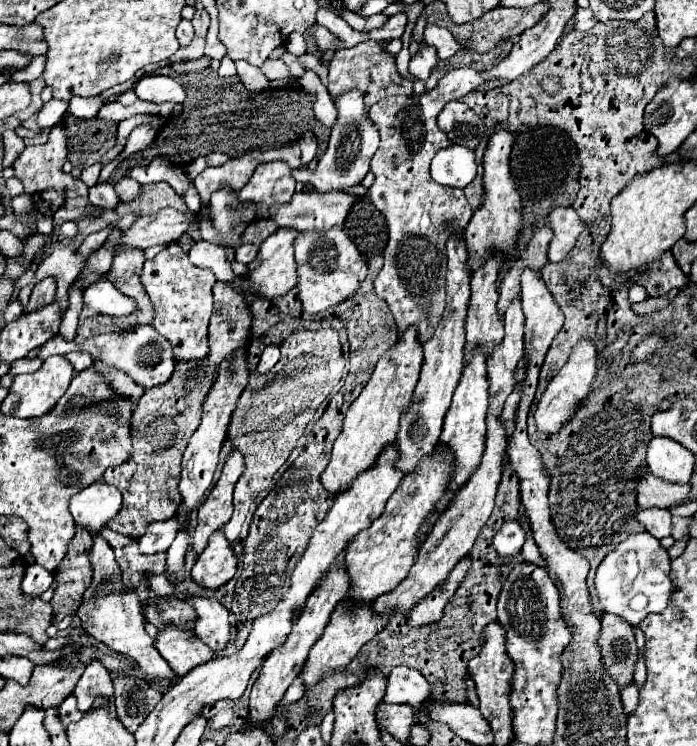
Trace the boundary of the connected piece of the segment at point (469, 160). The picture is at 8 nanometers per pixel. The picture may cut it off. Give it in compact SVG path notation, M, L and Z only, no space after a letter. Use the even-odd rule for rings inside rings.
M458 144L446 146L446 150L438 150L438 154L432 158L430 174L438 184L464 188L476 176L474 152Z

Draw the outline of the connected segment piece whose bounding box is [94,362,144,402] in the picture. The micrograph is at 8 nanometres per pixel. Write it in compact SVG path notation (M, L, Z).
M94 362L94 368L106 376L106 380L112 384L112 388L114 388L118 394L124 394L124 396L128 396L128 398L134 398L134 402L142 396L144 388L138 386L132 378L128 378L126 372L116 370L116 368L112 368L112 366L104 366L104 364L100 364L100 362Z

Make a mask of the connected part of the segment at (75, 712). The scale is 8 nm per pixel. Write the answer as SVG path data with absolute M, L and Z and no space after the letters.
M70 694L62 704L60 704L60 720L64 726L68 726L70 722L76 722L82 716L82 712L76 706L76 696Z

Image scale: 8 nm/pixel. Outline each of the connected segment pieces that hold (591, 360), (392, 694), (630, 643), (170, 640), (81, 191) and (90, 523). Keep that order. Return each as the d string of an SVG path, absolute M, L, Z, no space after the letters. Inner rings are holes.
M582 340L578 342L578 346L574 346L566 366L554 376L554 380L548 384L538 410L536 410L536 424L538 430L544 434L554 434L560 430L560 426L572 416L574 406L590 392L590 384L596 376L596 348L592 340Z
M398 666L390 672L384 702L422 706L428 700L428 696L430 696L430 684L418 670Z
M602 614L602 632L598 644L602 648L602 662L608 674L624 686L632 680L632 670L636 662L636 640L632 628L626 620L614 614Z
M166 624L154 638L154 648L170 664L170 668L182 676L194 666L212 660L214 652L192 630L182 630L176 624Z
M54 126L50 128L48 134L48 142L40 144L40 146L28 146L24 148L24 152L18 156L18 160L12 164L14 168L14 178L18 178L24 184L24 192L26 194L38 194L44 190L56 190L64 196L64 204L56 210L56 214L52 216L54 220L54 230L66 222L66 220L96 220L104 210L96 208L88 202L88 186L82 180L76 180L72 174L62 172L62 164L68 156L68 148L66 148L66 134L62 126ZM78 198L84 198L84 202L78 202Z
M100 480L70 500L70 514L78 526L86 528L92 536L98 536L102 526L118 514L120 506L122 494L114 486Z

